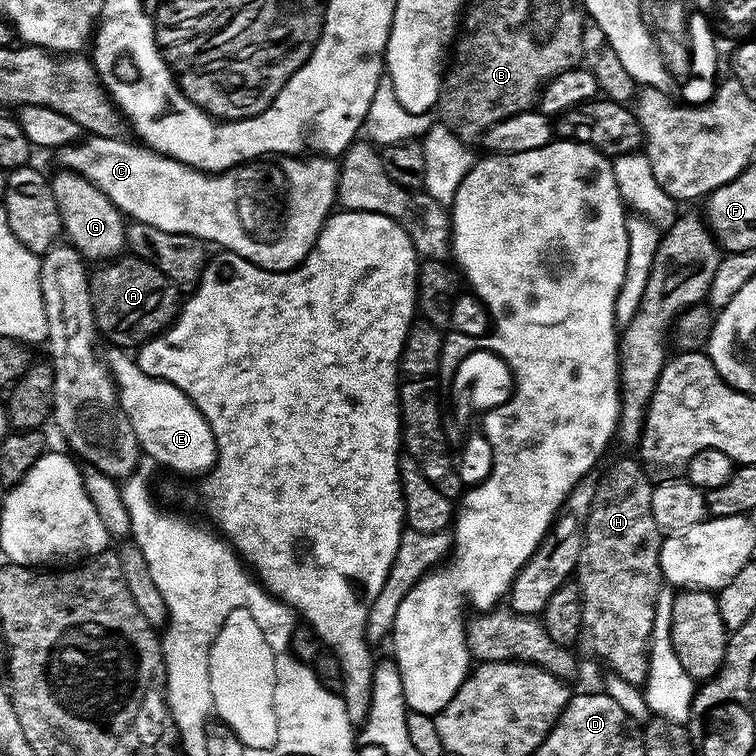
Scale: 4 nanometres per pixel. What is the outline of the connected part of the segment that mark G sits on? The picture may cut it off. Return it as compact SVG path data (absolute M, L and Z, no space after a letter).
M60 170L57 176L51 177L51 181L54 190L54 202L58 202L60 227L67 243L78 249L80 255L88 262L111 262L121 255L126 248L126 220L114 206L114 202L110 202L110 198L106 198L106 194L102 194L102 190L98 190L98 186L94 186L94 182L78 175L77 172Z

